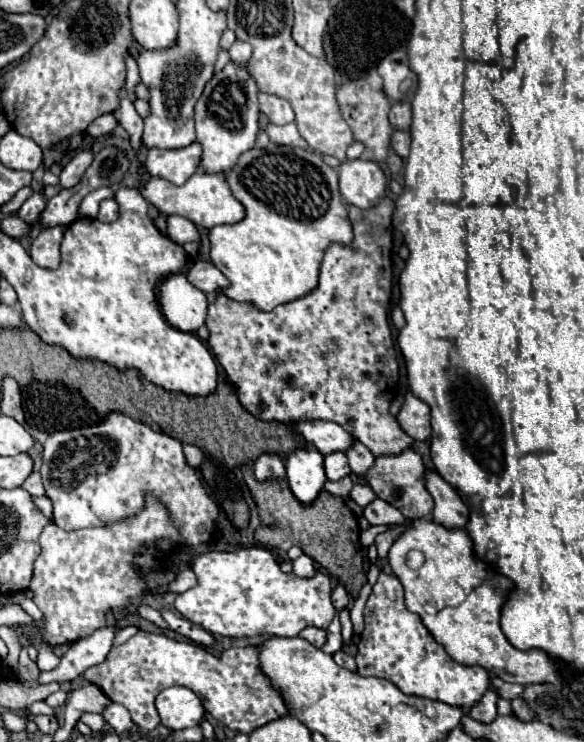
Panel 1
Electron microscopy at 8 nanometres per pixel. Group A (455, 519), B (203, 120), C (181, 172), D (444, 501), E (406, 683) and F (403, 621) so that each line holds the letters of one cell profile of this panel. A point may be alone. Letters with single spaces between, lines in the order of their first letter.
A D
B
C
E F

